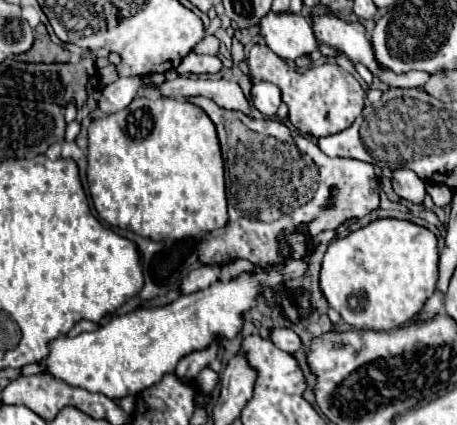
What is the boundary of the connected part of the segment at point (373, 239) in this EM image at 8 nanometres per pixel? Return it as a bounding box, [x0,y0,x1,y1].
[321,219,439,331]

